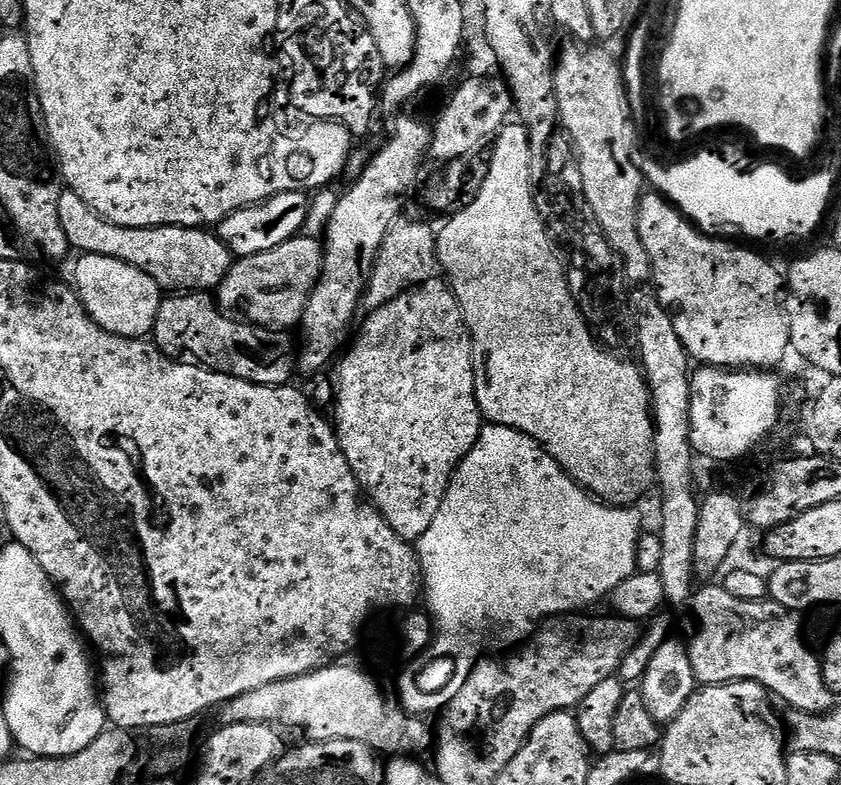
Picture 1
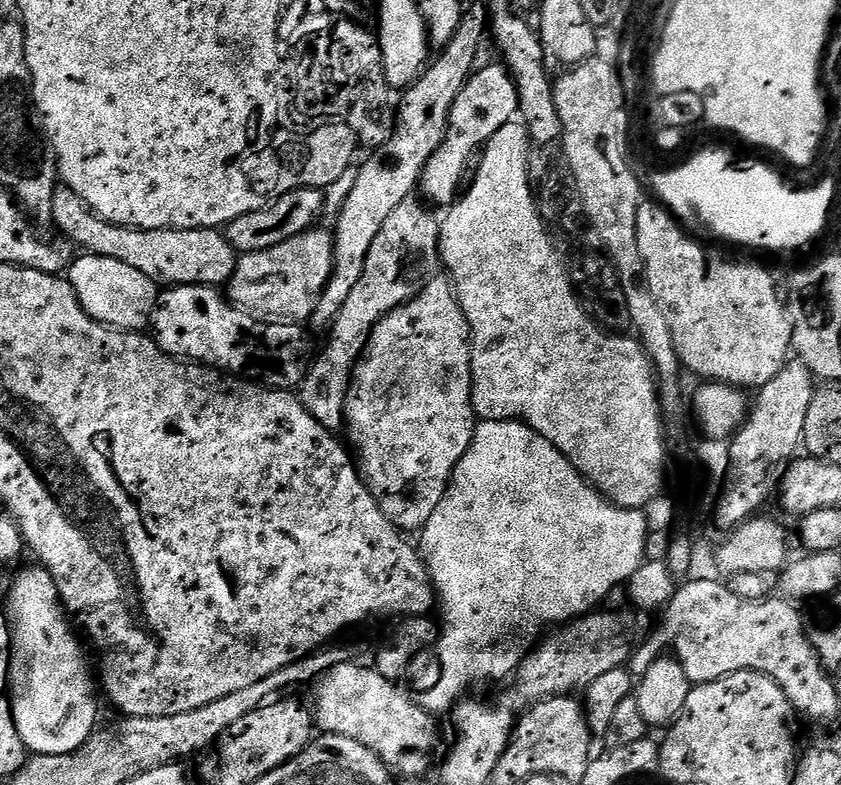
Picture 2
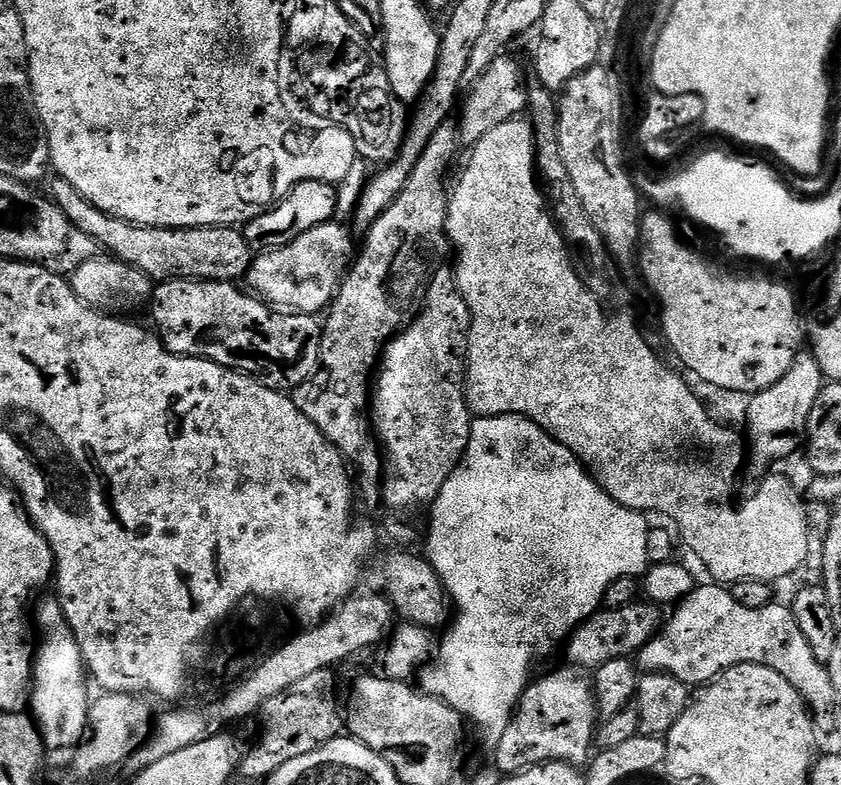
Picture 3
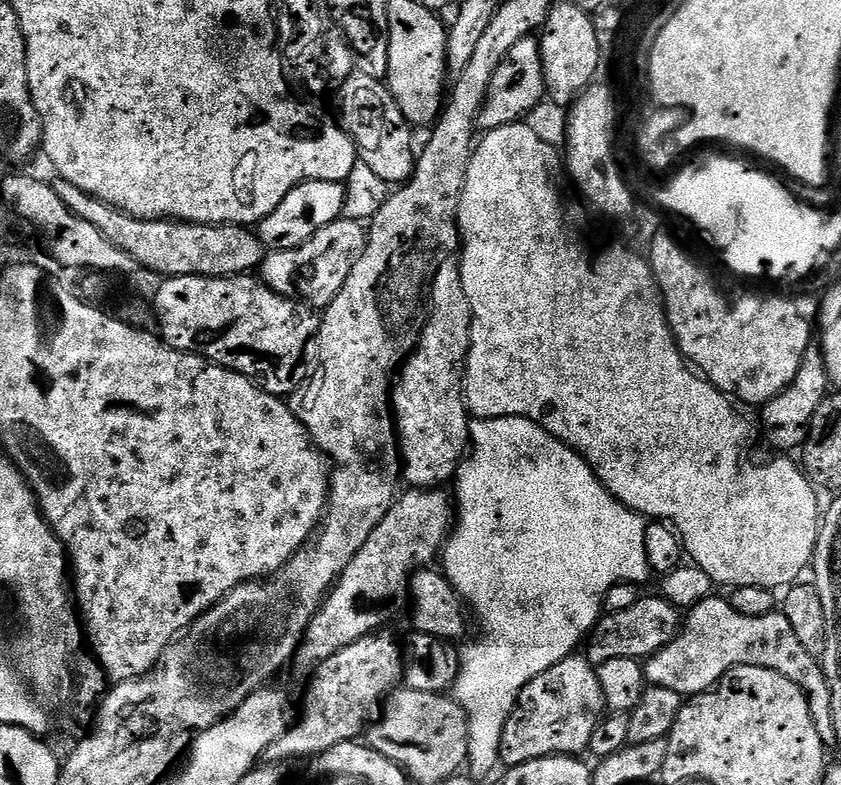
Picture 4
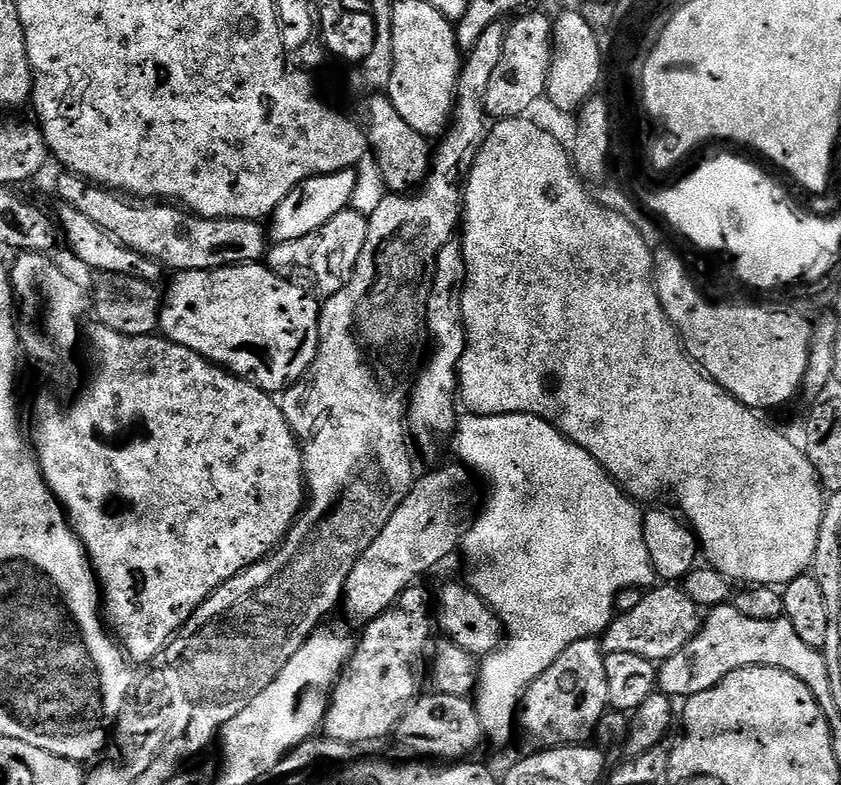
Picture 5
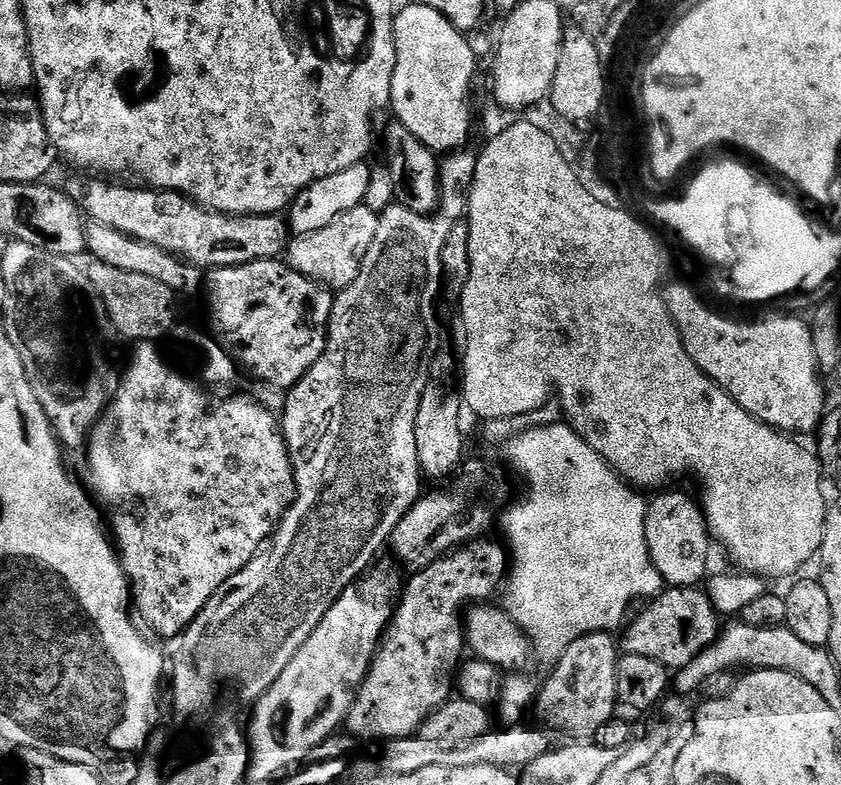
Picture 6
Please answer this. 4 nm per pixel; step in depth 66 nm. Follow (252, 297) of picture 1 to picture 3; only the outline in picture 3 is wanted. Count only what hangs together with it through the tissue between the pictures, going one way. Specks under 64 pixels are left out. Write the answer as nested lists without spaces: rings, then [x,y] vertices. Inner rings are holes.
[[[336,223],[319,224],[286,246],[259,253],[248,268],[247,287],[277,310],[289,314],[323,313],[340,291],[340,281],[349,271],[353,255],[351,234]]]

